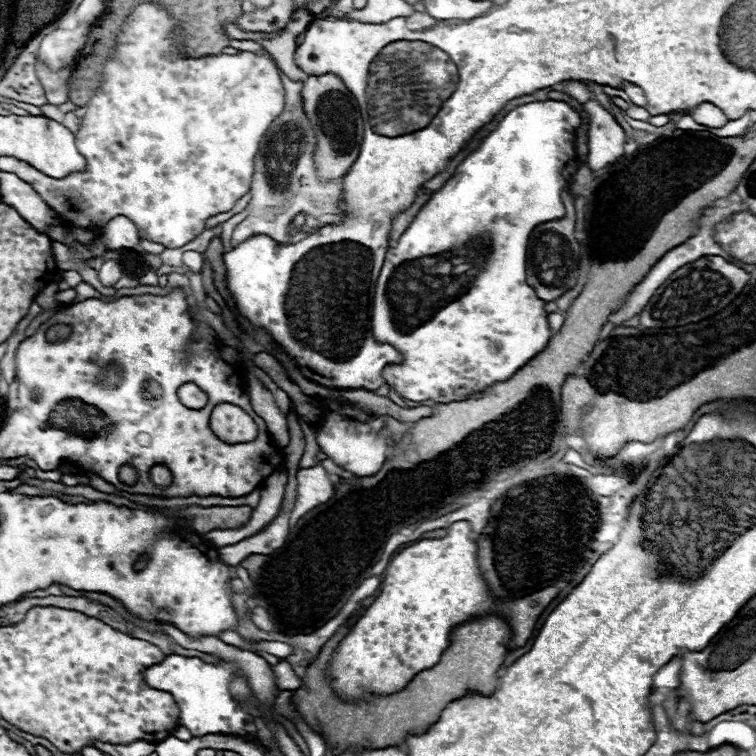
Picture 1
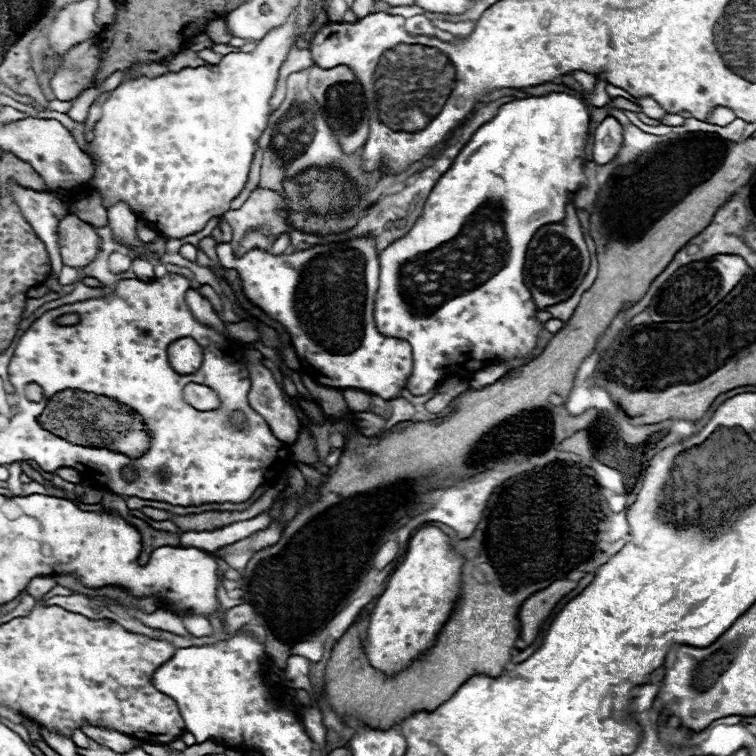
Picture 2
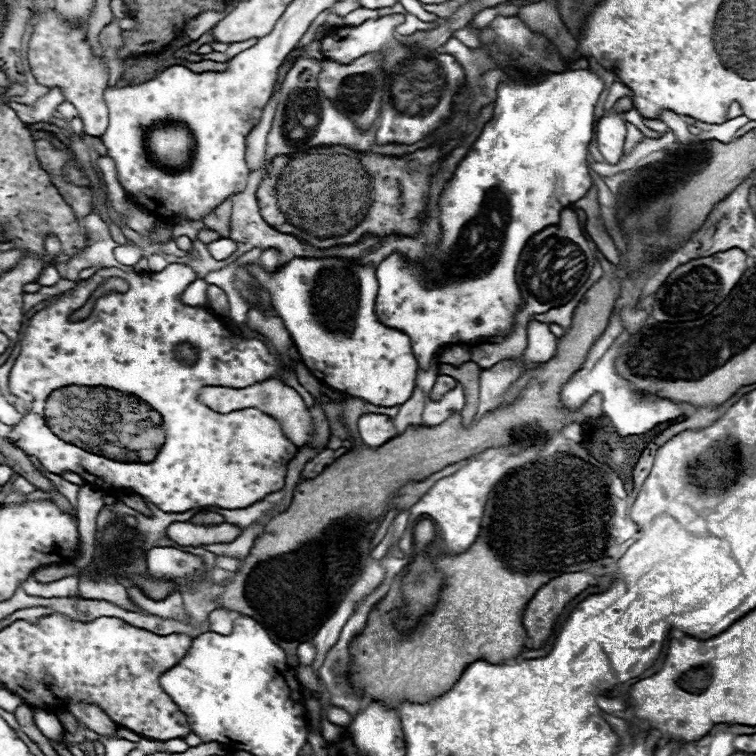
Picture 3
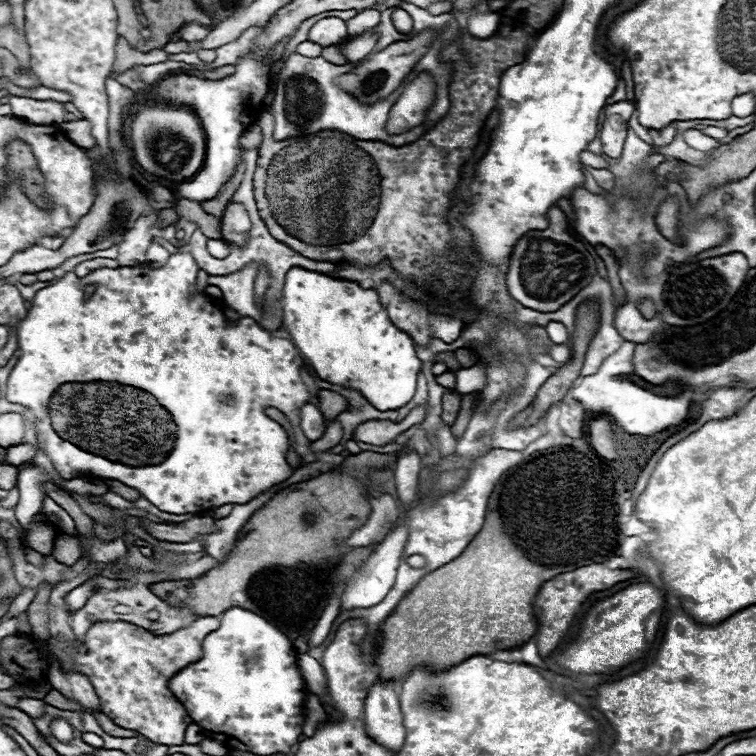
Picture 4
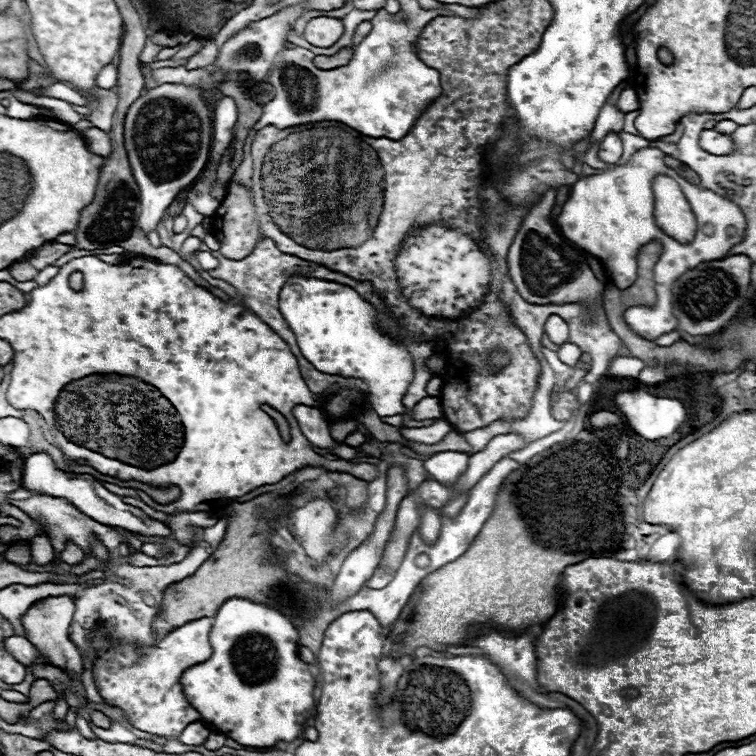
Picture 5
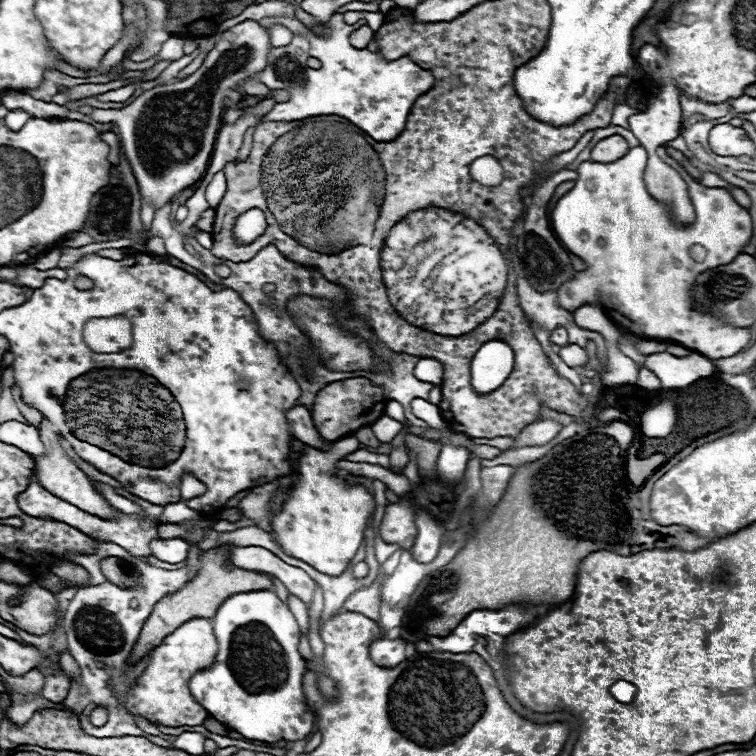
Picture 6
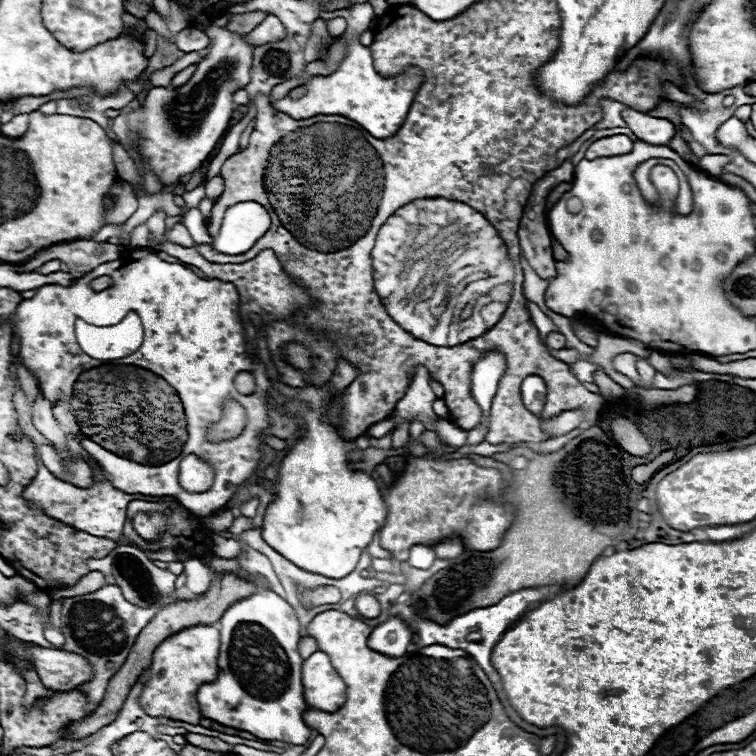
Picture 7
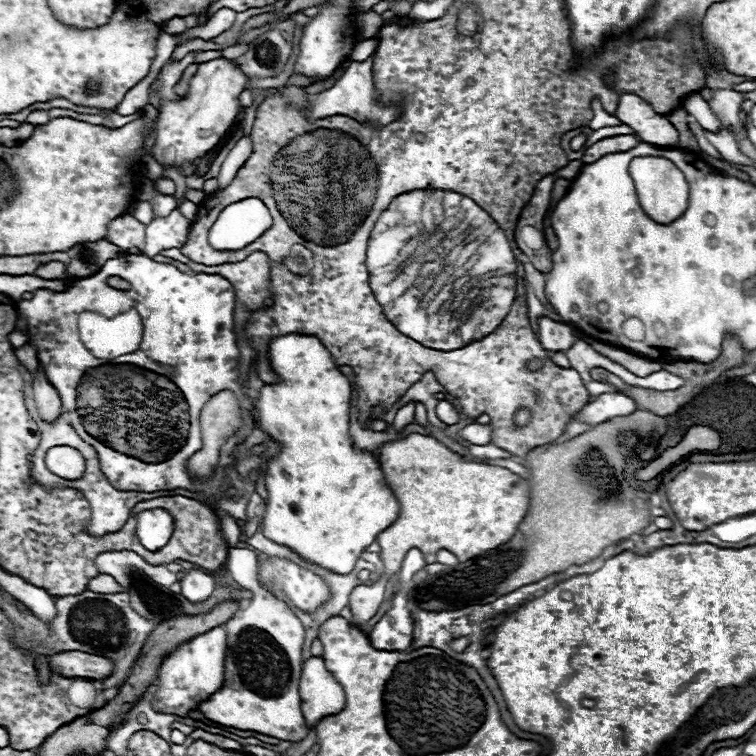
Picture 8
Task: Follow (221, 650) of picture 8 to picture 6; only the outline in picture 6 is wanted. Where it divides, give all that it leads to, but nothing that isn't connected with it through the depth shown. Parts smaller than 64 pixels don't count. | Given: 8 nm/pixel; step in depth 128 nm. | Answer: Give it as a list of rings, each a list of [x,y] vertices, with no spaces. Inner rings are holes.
[[[192,618],[168,634],[160,646],[150,652],[150,664],[144,674],[136,680],[134,688],[128,692],[126,710],[146,718],[150,724],[160,724],[168,728],[178,726],[200,726],[208,712],[192,698],[188,690],[188,678],[202,668],[208,668],[214,662],[218,642],[214,638],[210,618]]]

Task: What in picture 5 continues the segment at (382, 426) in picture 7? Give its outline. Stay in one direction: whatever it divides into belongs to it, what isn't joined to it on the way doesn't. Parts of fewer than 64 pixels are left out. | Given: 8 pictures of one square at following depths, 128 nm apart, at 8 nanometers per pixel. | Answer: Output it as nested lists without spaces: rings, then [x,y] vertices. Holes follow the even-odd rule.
[[[436,420],[436,424],[432,424],[428,428],[400,428],[400,434],[412,442],[436,444],[448,434],[448,430],[452,430],[452,426],[446,420]]]

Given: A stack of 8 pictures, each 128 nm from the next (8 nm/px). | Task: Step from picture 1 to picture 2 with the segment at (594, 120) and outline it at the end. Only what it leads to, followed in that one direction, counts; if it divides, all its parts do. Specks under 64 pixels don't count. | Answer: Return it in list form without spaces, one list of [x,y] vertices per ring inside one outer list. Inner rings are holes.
[[[574,71],[572,73],[572,76],[578,83],[581,84],[586,94],[592,93],[596,82],[596,77],[594,75],[586,74],[586,72],[583,71],[576,71],[576,72]],[[606,116],[598,128],[594,130],[594,144],[592,144],[592,160],[602,166],[608,164],[622,146],[622,126],[616,118]]]

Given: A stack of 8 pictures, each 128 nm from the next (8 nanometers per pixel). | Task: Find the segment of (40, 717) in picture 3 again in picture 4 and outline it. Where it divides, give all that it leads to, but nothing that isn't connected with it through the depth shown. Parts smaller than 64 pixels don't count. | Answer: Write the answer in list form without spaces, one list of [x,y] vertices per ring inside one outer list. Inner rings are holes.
[[[38,698],[18,700],[18,708],[20,708],[22,712],[26,712],[30,718],[40,718],[40,716],[44,716],[44,700],[38,700]]]

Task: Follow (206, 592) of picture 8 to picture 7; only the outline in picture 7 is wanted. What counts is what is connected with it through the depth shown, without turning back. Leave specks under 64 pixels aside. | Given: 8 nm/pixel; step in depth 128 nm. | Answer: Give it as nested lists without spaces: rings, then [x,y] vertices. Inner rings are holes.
[[[192,558],[184,564],[184,570],[188,574],[188,582],[186,586],[194,592],[194,594],[204,594],[210,586],[210,580],[212,580],[212,574],[210,570],[198,560],[198,558]]]

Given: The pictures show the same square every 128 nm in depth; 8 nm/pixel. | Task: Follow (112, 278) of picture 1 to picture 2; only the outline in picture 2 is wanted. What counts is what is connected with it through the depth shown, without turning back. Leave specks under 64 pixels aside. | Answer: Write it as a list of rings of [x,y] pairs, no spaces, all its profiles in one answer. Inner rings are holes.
[[[112,252],[108,258],[108,268],[112,274],[120,274],[120,272],[130,270],[130,264],[132,264],[132,258],[122,252]]]

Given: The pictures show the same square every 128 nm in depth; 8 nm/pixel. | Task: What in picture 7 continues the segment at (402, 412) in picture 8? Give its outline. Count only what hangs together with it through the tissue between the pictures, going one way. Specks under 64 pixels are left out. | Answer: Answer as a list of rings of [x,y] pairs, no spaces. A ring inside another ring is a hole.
[[[402,424],[402,426],[396,426],[394,432],[392,432],[392,448],[402,448],[406,446],[408,442],[408,424]]]

